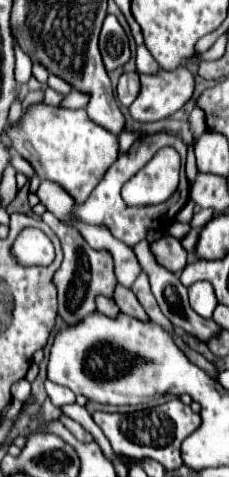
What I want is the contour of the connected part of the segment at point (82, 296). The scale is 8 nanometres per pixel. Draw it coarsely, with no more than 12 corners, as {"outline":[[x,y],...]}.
{"outline":[[45,212],[63,264],[53,282],[59,316],[73,326],[113,298],[113,256]]}

